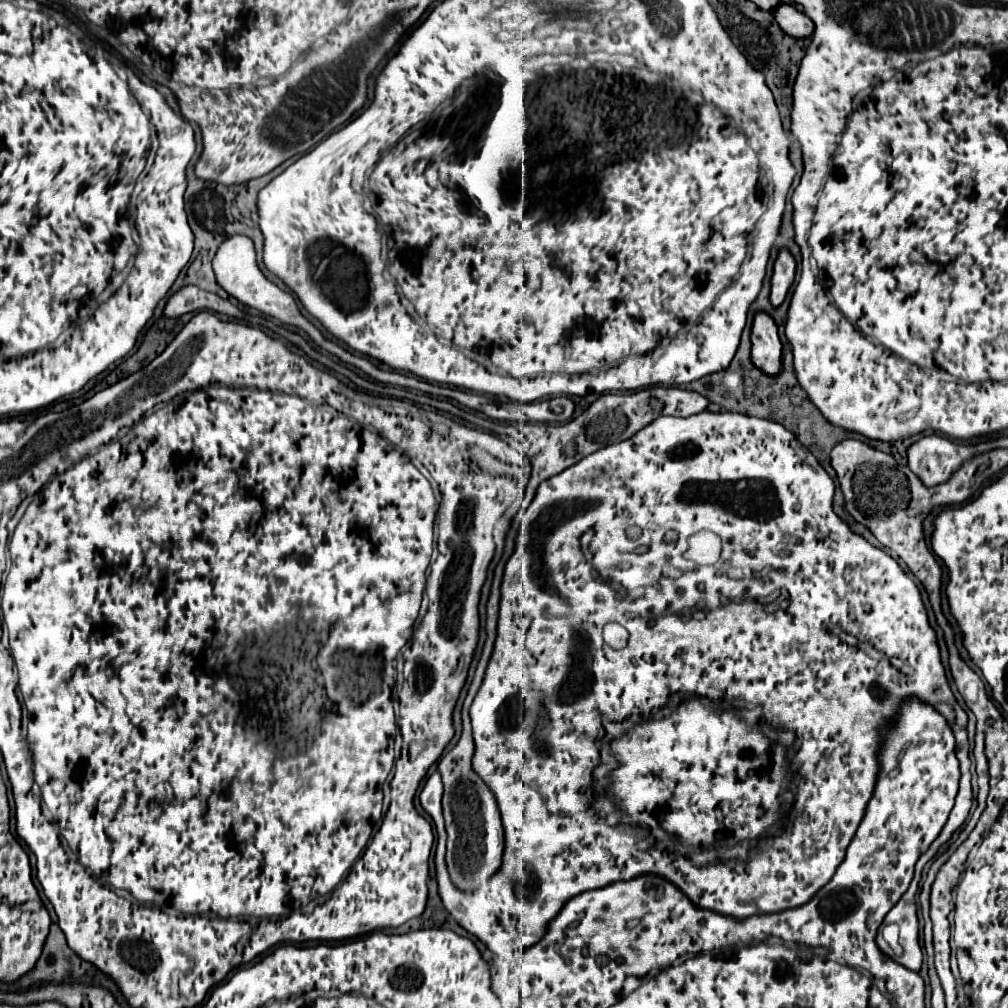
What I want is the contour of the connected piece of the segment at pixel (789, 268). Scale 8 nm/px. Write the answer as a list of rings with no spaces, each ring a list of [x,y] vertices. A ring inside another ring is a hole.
[[[780,248],[776,254],[776,260],[774,260],[772,278],[770,278],[770,286],[772,286],[770,302],[774,306],[780,306],[784,302],[786,292],[794,280],[794,274],[796,274],[796,262],[794,262],[792,254],[786,248]]]

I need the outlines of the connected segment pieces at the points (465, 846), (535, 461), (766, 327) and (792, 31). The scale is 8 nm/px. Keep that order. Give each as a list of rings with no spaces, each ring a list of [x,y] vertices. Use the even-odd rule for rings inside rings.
[[[464,716],[464,730],[458,744],[446,754],[446,758],[438,760],[438,772],[444,782],[444,820],[448,832],[448,850],[446,850],[446,866],[452,882],[460,890],[474,890],[488,876],[492,876],[502,862],[504,850],[504,830],[500,824],[500,810],[492,790],[478,778],[472,768],[474,756],[474,740],[470,732],[470,722]]]
[[[650,386],[646,390],[638,390],[634,394],[602,394],[598,396],[580,416],[566,424],[504,424],[506,432],[500,436],[504,440],[512,440],[514,448],[522,448],[524,454],[532,462],[532,476],[526,486],[524,502],[530,502],[534,498],[534,492],[540,482],[548,480],[550,476],[566,470],[568,466],[580,462],[584,456],[592,454],[594,450],[622,442],[636,434],[640,428],[644,428],[654,418],[668,414],[668,416],[692,416],[702,412],[708,406],[708,400],[700,396],[698,392],[680,390],[680,388],[664,388],[664,386]]]
[[[756,312],[752,322],[752,362],[766,374],[778,374],[782,344],[776,322],[766,312]]]
[[[782,2],[782,6],[778,6],[778,10],[774,10],[772,16],[774,16],[774,20],[782,26],[782,30],[784,30],[786,34],[794,36],[794,38],[806,38],[806,36],[810,36],[812,30],[814,30],[812,20],[810,20],[806,14],[798,12],[798,10],[796,10],[794,6],[790,6],[790,4],[784,4],[784,2]]]

